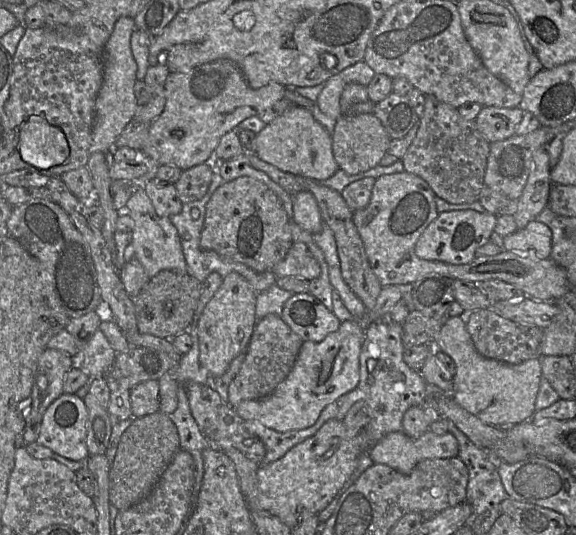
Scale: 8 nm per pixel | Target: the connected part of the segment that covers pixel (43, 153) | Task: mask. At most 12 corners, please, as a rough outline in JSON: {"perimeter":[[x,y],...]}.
{"perimeter":[[46,120],[26,121],[19,151],[49,169],[70,154],[64,132]]}

